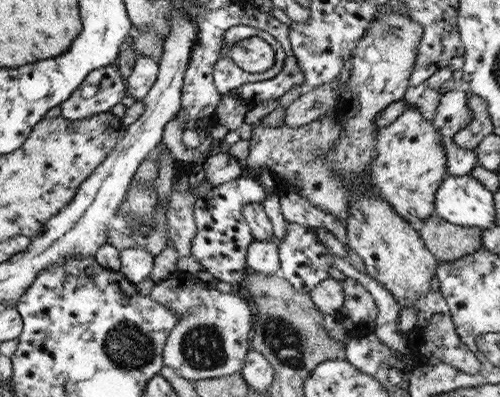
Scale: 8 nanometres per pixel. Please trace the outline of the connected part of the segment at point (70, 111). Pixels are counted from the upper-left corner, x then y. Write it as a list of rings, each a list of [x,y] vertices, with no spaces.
[[[116,64],[91,71],[75,94],[61,103],[61,116],[79,121],[92,115],[111,112],[127,95]]]

